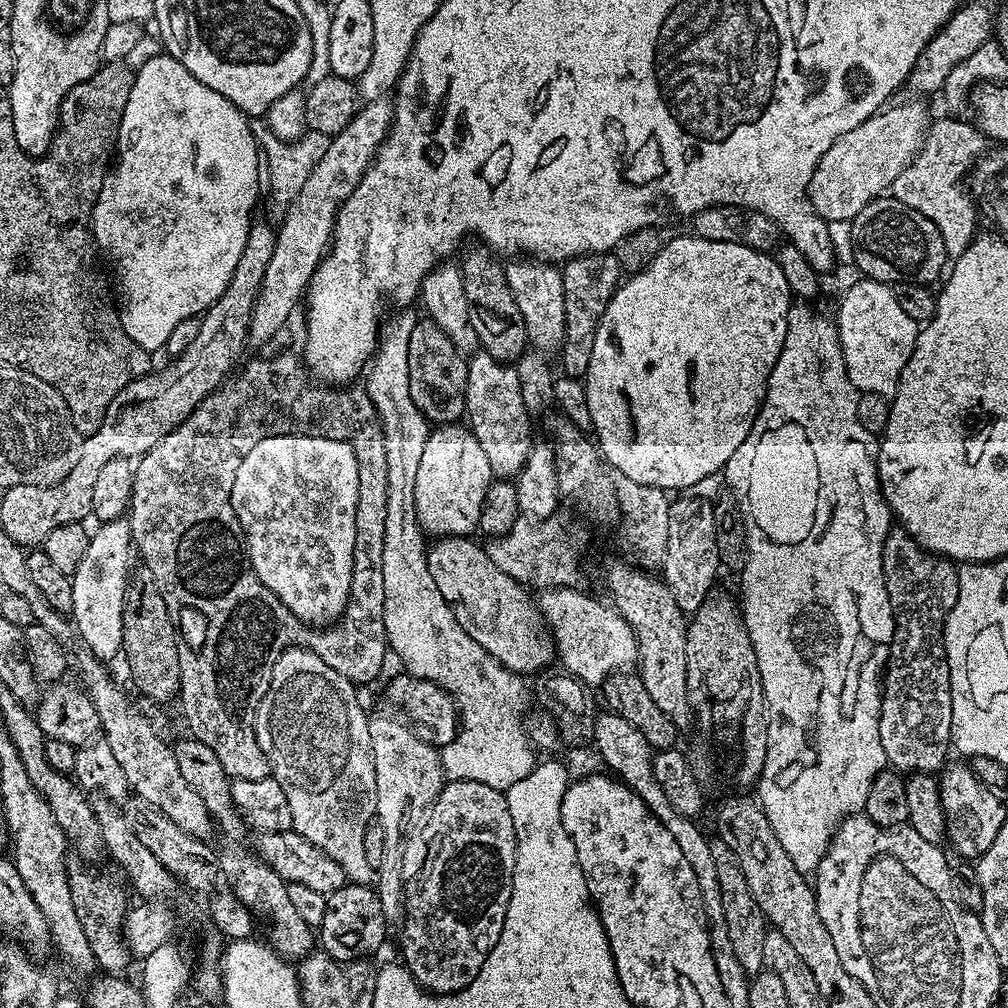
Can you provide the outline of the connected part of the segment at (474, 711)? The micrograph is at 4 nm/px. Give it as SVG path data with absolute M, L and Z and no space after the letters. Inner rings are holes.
M400 310L396 317L393 318L392 321L389 319L387 323L383 325L382 331L378 336L378 343L376 346L376 351L370 360L370 367L367 369L366 377L368 376L368 384L366 383L366 391L367 394L374 404L374 410L377 411L377 416L381 422L381 432L384 435L385 442L385 452L386 452L386 463L387 463L387 487L386 487L386 538L384 539L384 549L382 550L382 582L386 582L386 602L384 603L384 625L386 626L386 638L388 639L388 647L390 649L391 655L393 657L397 656L398 659L404 663L403 671L407 673L409 676L417 676L418 678L422 678L423 680L429 680L430 682L434 682L438 686L442 686L442 690L446 690L450 695L452 695L452 700L456 704L456 710L458 713L458 727L456 729L456 736L451 740L451 742L446 745L444 748L439 749L440 761L442 762L442 766L444 767L444 774L448 780L469 780L470 782L483 782L485 786L494 786L494 790L498 790L499 792L507 793L508 788L510 786L514 786L514 782L522 782L522 778L526 778L526 774L530 774L530 770L534 770L538 763L537 753L534 751L534 745L530 739L529 733L526 731L526 724L524 728L524 711L528 708L528 696L530 700L530 692L524 689L524 680L525 677L523 675L511 672L509 668L506 666L502 666L496 659L493 658L490 654L486 654L486 650L482 650L482 646L478 646L478 642L474 642L474 638L470 638L470 634L466 634L466 630L462 630L462 626L458 626L458 618L454 618L454 614L450 610L450 606L446 602L446 598L442 598L442 593L438 591L438 586L434 586L434 578L430 578L430 566L428 565L428 553L426 551L426 543L424 544L424 540L426 541L425 533L422 531L420 527L420 523L418 522L418 506L414 506L414 485L418 479L418 465L422 462L422 449L426 447L426 438L428 437L428 433L430 431L430 423L425 418L423 413L414 406L414 401L410 398L410 387L409 387L409 363L407 361L407 350L409 349L410 343L410 332L414 330L414 326L417 322L418 316L417 313L414 314L412 312L408 312L412 310Z

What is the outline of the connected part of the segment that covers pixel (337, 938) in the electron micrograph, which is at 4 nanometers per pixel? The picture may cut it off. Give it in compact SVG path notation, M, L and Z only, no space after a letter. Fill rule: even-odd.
M345 882L327 896L326 918L318 929L319 947L335 960L358 960L371 957L384 944L386 921L382 914L382 902L375 887Z

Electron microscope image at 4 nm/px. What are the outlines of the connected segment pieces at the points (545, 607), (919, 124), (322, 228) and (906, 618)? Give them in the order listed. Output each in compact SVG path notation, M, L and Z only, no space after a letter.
M574 586L541 591L538 607L556 645L556 656L565 664L561 665L582 683L600 686L613 672L623 672L637 663L636 636L615 607L599 604L594 597L578 591Z
M895 104L842 134L822 154L808 187L808 199L823 220L851 222L870 201L883 197L891 189L894 178L902 174L923 144L930 127L927 110L920 104Z
M388 98L367 101L357 111L356 117L329 139L326 154L322 154L318 166L314 166L302 190L298 190L298 198L290 202L276 228L274 254L270 258L270 266L266 266L266 278L262 278L248 327L249 341L268 340L278 335L284 323L291 318L296 303L299 300L301 303L312 275L330 247L332 227L336 224L341 204L354 194L358 182L372 165L380 144L388 136L388 129L392 126L392 105L393 101Z
M903 530L889 531L884 538L884 585L890 594L892 617L896 623L892 646L882 673L878 734L888 764L904 774L936 774L945 767L952 743L952 695L950 670L944 649L944 623L958 602L957 565L942 556L925 552L920 543Z

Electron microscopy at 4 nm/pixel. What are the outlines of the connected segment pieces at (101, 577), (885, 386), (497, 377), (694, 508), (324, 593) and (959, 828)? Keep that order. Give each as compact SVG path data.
M127 519L109 520L99 525L97 532L91 533L86 554L78 564L78 570L72 573L74 586L74 606L70 613L71 623L74 625L75 635L85 644L87 651L101 662L109 662L121 655L124 643L122 642L122 618L124 617L124 594L130 583L130 567L128 568L128 548L133 547L132 531Z
M867 278L857 279L857 284L852 284L844 292L840 300L840 313L834 316L834 323L840 333L840 349L846 366L846 374L850 382L856 387L857 393L869 392L872 396L890 398L898 390L898 382L910 354L916 349L916 333L918 321L910 318L898 306L898 298L893 285L883 284L877 280Z
M477 350L471 353L468 363L468 381L465 386L465 413L466 413L466 424L467 427L472 429L474 438L478 438L478 446L482 446L482 451L485 452L487 460L490 461L490 470L492 471L493 477L496 478L516 478L520 471L523 469L524 464L527 462L527 456L532 450L534 443L534 437L532 437L532 424L530 421L530 413L526 410L526 406L522 402L522 386L518 386L518 374L516 373L515 367L511 363L496 360L488 352L483 350Z
M699 498L675 500L670 503L670 534L666 538L666 554L662 565L664 584L674 594L681 612L691 614L702 606L706 597L713 595L716 575L722 572L718 545L714 539L713 501Z
M275 436L274 438L262 438L262 442L258 442L258 446L254 446L254 450L250 450L250 454L246 454L246 458L242 458L242 466L238 466L238 474L234 474L234 490L232 491L232 505L234 506L234 514L238 518L238 522L244 531L244 547L248 553L248 560L252 563L252 569L256 577L260 579L264 585L269 588L283 602L283 604L292 611L304 624L309 626L331 626L344 615L344 607L348 604L350 598L350 586L352 585L352 573L354 565L352 563L358 560L356 551L356 507L358 506L358 457L355 450L346 441L331 441L329 438L306 437L306 436Z
M949 763L938 776L940 801L944 807L944 831L946 833L947 843L952 843L953 850L956 851L958 855L965 856L969 862L975 862L979 860L982 854L986 854L986 850L990 850L994 838L998 838L998 830L1002 830L1002 822L1006 818L1006 812L1004 812L1003 802L996 797L999 795L981 782L977 776L972 773L972 769L969 768L967 763L960 763L963 764Z

